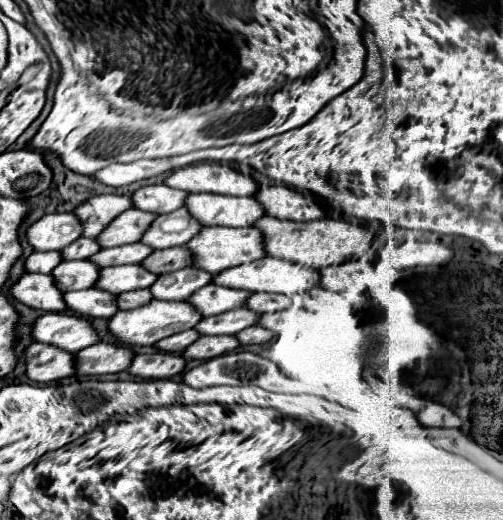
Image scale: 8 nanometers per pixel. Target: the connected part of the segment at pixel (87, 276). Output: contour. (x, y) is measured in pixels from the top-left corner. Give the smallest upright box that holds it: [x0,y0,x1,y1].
[52,260,98,292]

